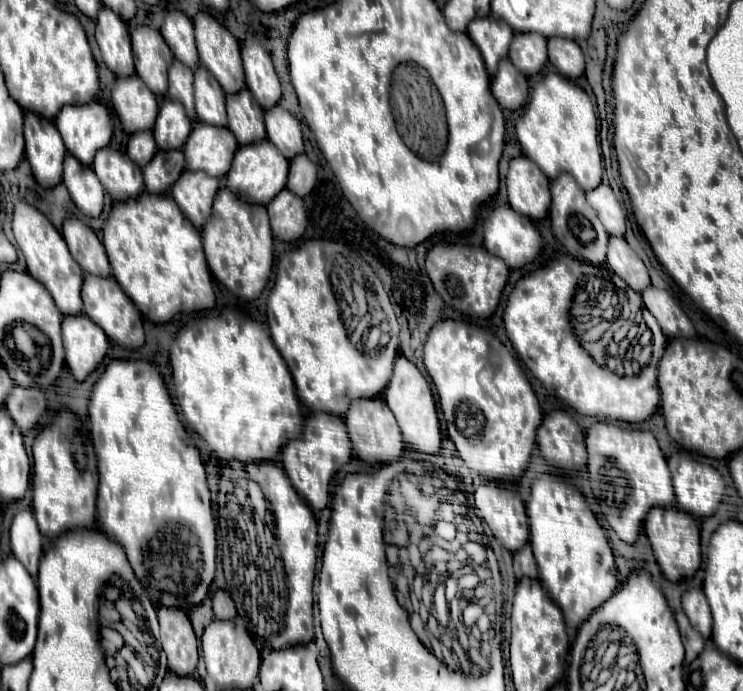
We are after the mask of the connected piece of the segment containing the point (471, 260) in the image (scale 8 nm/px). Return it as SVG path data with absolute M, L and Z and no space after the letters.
M461 243L433 245L427 251L425 269L433 281L435 291L449 307L479 319L489 317L495 311L509 275L507 263L503 263L503 259L495 259L495 255L491 255L485 247L471 247Z

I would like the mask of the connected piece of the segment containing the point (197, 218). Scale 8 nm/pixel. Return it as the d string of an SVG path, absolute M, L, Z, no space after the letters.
M183 171L171 187L173 199L197 229L201 229L209 219L217 191L219 179L207 175L205 171Z

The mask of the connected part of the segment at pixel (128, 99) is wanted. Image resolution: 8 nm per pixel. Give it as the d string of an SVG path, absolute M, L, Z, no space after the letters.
M133 73L127 79L117 77L111 91L111 103L127 133L153 129L159 101L139 75Z

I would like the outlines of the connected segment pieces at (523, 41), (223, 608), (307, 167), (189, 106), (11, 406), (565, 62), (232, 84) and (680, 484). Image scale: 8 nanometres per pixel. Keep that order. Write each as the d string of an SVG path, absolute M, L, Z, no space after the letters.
M515 33L509 59L525 75L535 75L547 61L547 39L535 33Z
M217 589L213 595L213 613L217 619L233 619L235 617L235 603L233 599L227 595L225 589Z
M305 153L291 159L287 189L291 189L299 197L305 197L315 187L315 181L317 181L317 167Z
M175 63L169 69L169 91L167 95L171 99L177 99L185 105L187 113L191 119L195 119L195 109L193 109L193 71L185 63Z
M15 385L11 395L7 397L5 409L11 413L15 425L21 431L27 431L45 413L43 391L39 387L19 387L19 385Z
M549 39L549 61L567 79L577 79L585 69L581 47L573 39Z
M205 11L193 17L193 25L201 65L215 75L225 93L239 91L245 85L239 41L223 23Z
M685 451L673 453L669 457L669 469L671 469L671 475L673 475L673 489L675 489L677 507L681 507L683 511L691 513L697 519L713 515L717 505L723 499L723 493L725 493L725 481L721 477L721 473L715 467L711 467L709 463L693 457Z

